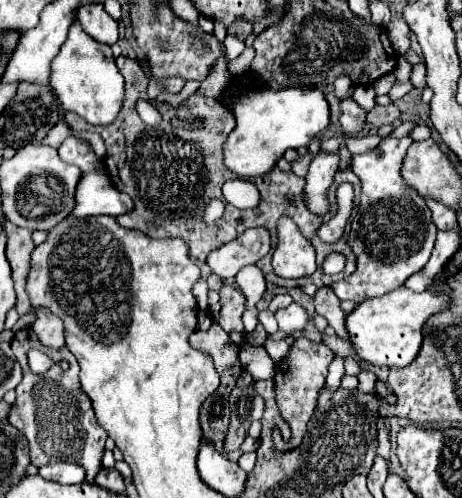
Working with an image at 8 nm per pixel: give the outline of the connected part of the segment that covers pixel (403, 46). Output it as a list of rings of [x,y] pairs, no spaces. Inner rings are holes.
[[[394,20],[386,26],[388,30],[388,38],[392,42],[392,48],[398,52],[398,54],[404,54],[408,48],[410,48],[410,28],[404,20]]]

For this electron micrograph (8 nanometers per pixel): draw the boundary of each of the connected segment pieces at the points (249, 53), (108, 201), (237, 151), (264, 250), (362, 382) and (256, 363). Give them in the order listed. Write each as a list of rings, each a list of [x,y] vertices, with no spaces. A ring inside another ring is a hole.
[[[246,47],[238,58],[232,60],[228,65],[228,71],[233,76],[246,74],[249,71],[252,60],[254,59],[255,51],[253,47]]]
[[[88,172],[82,174],[82,180],[76,190],[76,208],[74,216],[120,216],[134,210],[134,202],[128,194],[112,186],[108,174]]]
[[[286,88],[286,90],[256,90],[256,94],[248,94],[248,98],[240,98],[240,106],[236,106],[236,128],[228,134],[224,142],[224,166],[234,172],[238,178],[256,178],[272,172],[278,160],[290,148],[304,148],[312,142],[314,134],[320,134],[328,122],[328,102],[320,88]]]
[[[248,228],[236,240],[216,248],[208,256],[208,266],[220,278],[234,278],[248,264],[256,264],[270,252],[270,234],[266,228]]]
[[[360,368],[360,372],[358,372],[358,388],[364,390],[364,392],[374,392],[374,382],[376,382],[376,376],[368,368]]]
[[[252,344],[240,346],[240,362],[254,380],[272,380],[274,362],[262,346],[252,346]]]

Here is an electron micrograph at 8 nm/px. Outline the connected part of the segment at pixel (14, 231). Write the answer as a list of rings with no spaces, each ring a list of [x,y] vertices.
[[[4,222],[6,234],[8,234],[8,246],[6,246],[6,256],[12,266],[12,278],[14,278],[14,288],[18,294],[16,310],[20,316],[32,310],[30,298],[26,294],[26,276],[30,272],[30,254],[34,250],[32,242],[32,230],[24,230],[20,226],[14,226],[12,222]]]

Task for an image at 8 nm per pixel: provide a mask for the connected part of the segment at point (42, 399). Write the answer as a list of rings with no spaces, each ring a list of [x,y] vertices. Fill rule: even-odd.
[[[22,328],[14,334],[12,352],[16,354],[18,362],[24,368],[24,378],[16,386],[18,398],[12,404],[12,410],[8,414],[8,422],[28,438],[32,464],[40,468],[40,466],[54,464],[54,462],[76,462],[76,464],[82,464],[86,468],[86,482],[94,482],[96,470],[100,470],[100,466],[102,466],[104,440],[106,440],[108,434],[96,422],[90,398],[80,388],[80,366],[74,358],[74,354],[68,350],[68,346],[64,346],[60,350],[42,346],[40,340],[36,338],[36,334],[30,328]],[[30,348],[42,350],[54,362],[54,366],[46,374],[38,376],[28,368],[26,354],[28,354]],[[60,360],[70,362],[68,372],[64,372],[58,366]]]

